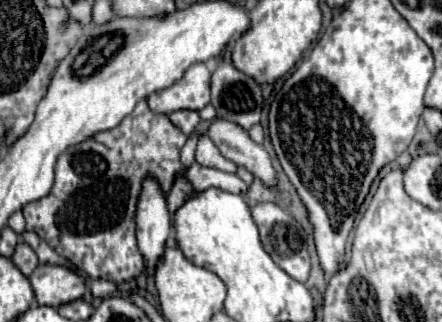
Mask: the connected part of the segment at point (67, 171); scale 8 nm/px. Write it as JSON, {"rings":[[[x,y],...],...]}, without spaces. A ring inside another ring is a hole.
{"rings":[[[140,100],[134,112],[128,114],[122,122],[136,122],[136,136],[132,136],[128,144],[108,148],[102,142],[88,138],[80,144],[74,144],[72,148],[66,148],[64,154],[58,156],[56,172],[54,172],[54,186],[50,188],[48,196],[44,196],[44,200],[34,200],[32,204],[26,204],[22,208],[24,218],[26,218],[26,230],[36,232],[42,240],[48,242],[48,246],[52,246],[60,256],[68,258],[72,264],[84,270],[90,278],[110,280],[116,284],[136,278],[144,270],[144,256],[140,254],[138,244],[136,244],[136,220],[134,220],[142,180],[150,172],[160,182],[162,190],[168,192],[172,186],[174,174],[182,170],[182,162],[178,160],[180,158],[178,154],[184,142],[188,140],[180,132],[180,128],[176,128],[170,122],[166,114],[152,112],[146,100]]]}

